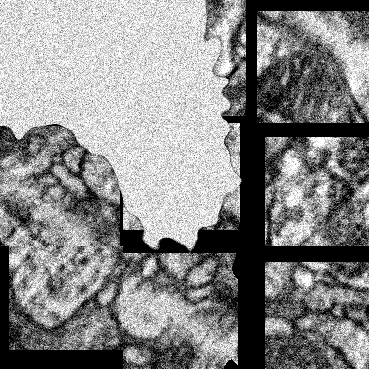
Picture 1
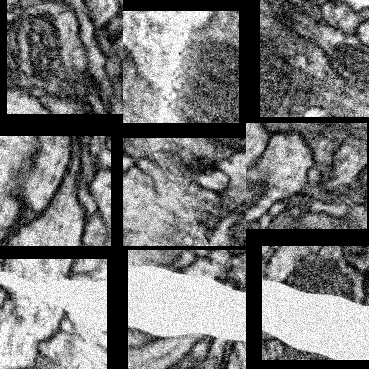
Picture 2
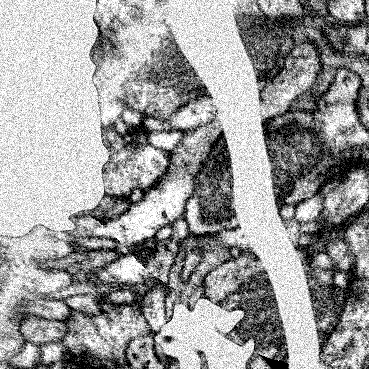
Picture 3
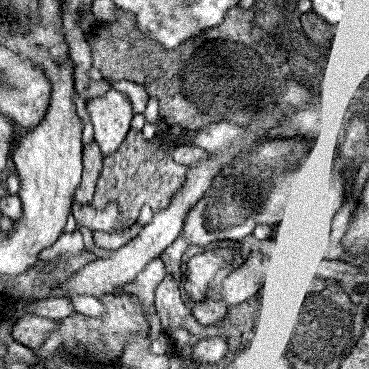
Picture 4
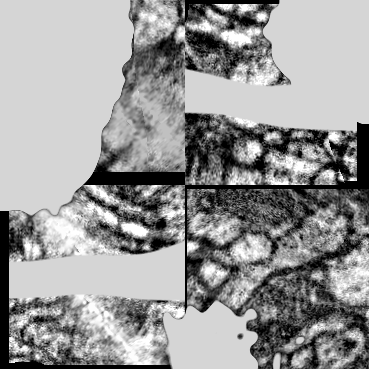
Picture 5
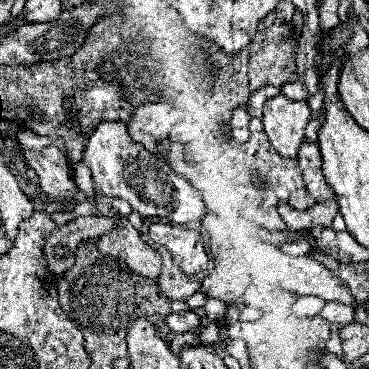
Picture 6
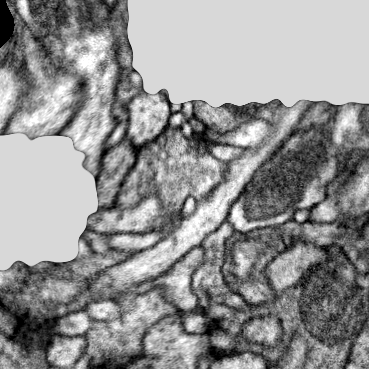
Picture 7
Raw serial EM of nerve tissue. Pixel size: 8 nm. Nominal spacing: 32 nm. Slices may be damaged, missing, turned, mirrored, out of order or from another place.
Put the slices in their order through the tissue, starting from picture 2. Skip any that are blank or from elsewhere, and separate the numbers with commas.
2, 6, 4, 7, 3, 5, 1

